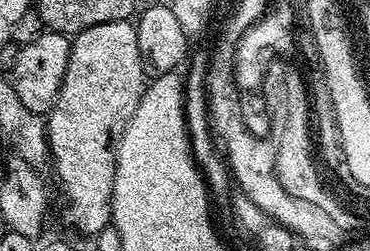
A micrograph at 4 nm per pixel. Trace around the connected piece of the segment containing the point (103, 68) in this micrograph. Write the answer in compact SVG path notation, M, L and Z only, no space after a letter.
M133 20L100 23L96 27L88 27L71 40L64 83L46 117L46 137L50 140L52 169L58 172L58 181L66 192L66 205L70 208L71 219L78 224L79 231L87 235L104 231L104 227L111 224L114 155L118 141L148 84L148 78L142 69L140 43L136 39L134 26Z

